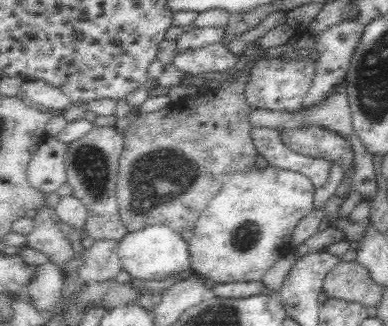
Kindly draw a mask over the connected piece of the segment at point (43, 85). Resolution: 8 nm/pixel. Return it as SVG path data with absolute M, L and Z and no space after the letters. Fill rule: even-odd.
M42 79L25 80L20 95L30 104L44 105L47 109L65 109L72 101L60 89Z

